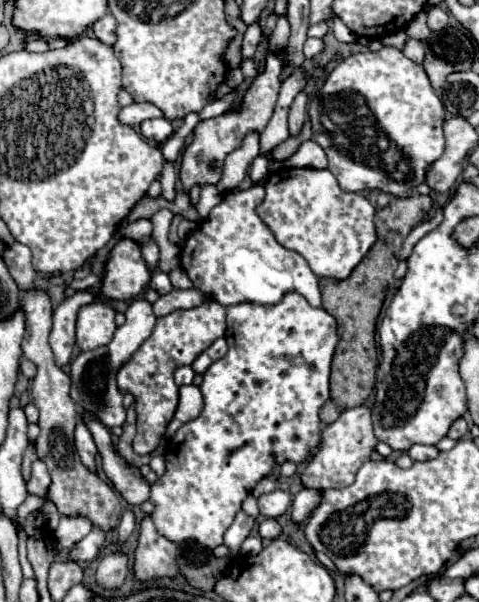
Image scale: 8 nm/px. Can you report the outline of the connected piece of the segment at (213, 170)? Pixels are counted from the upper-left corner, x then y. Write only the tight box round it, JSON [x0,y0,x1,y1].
[179,51,283,193]

